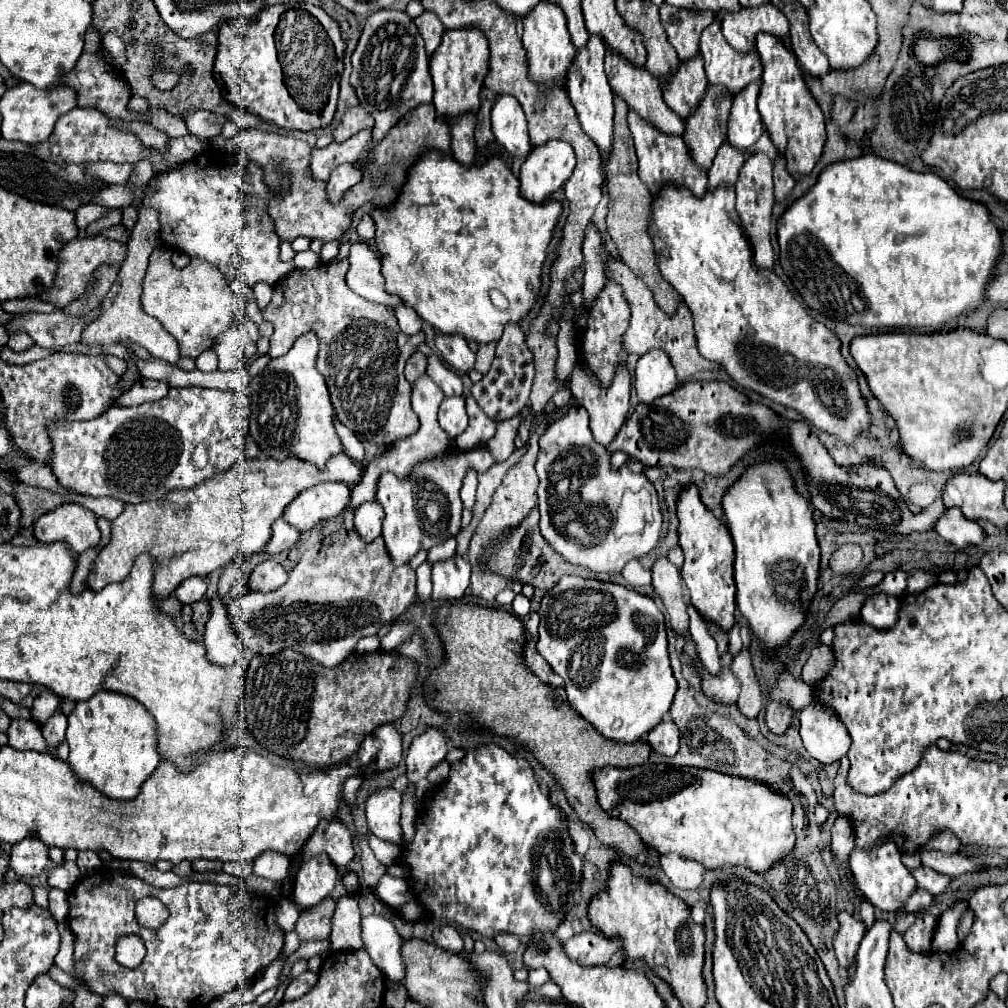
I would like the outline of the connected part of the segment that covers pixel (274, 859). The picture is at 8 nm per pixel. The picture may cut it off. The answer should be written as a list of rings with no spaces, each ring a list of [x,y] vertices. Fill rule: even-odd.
[[[274,850],[262,852],[252,862],[254,876],[262,876],[262,878],[268,878],[268,880],[274,880],[274,882],[282,882],[286,878],[288,866],[290,866],[288,856],[284,856],[280,852],[274,852]]]

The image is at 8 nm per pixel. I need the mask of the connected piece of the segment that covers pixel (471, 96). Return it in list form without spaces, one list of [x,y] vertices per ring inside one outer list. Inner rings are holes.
[[[450,30],[444,32],[440,48],[430,58],[430,74],[434,82],[434,108],[440,118],[454,120],[462,114],[476,114],[480,108],[480,88],[488,72],[488,48],[486,38],[470,30]]]

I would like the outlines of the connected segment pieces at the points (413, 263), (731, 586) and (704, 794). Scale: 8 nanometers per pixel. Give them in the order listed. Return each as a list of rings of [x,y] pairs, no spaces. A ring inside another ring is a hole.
[[[426,152],[426,156],[418,160],[418,166],[410,170],[410,180],[406,188],[402,188],[402,196],[398,196],[394,216],[370,212],[376,222],[374,240],[386,290],[398,296],[404,306],[412,308],[436,332],[458,334],[478,344],[498,342],[506,324],[520,324],[528,318],[542,290],[542,266],[560,214],[560,202],[526,202],[518,192],[518,178],[502,160],[492,158],[484,166],[462,166],[452,156],[438,156],[438,152]],[[490,290],[500,290],[506,296],[506,312],[494,308]]]
[[[694,486],[686,488],[678,498],[678,534],[684,552],[682,578],[690,590],[690,602],[706,624],[716,624],[722,632],[730,632],[736,624],[736,584],[734,584],[734,544],[728,528],[700,502]]]
[[[642,764],[642,766],[634,766],[634,768],[602,768],[594,772],[594,782],[596,782],[596,792],[598,792],[598,802],[600,806],[614,818],[624,820],[626,824],[630,824],[638,836],[642,838],[644,844],[656,848],[660,854],[678,854],[686,860],[694,860],[700,862],[706,870],[716,870],[722,866],[746,866],[750,872],[754,874],[766,874],[768,870],[772,870],[786,854],[792,852],[794,844],[796,844],[796,836],[792,832],[790,826],[790,818],[792,818],[792,802],[788,800],[788,796],[782,796],[782,792],[778,788],[772,788],[766,782],[758,782],[758,780],[750,780],[750,778],[742,778],[742,776],[728,776],[716,770],[702,770],[702,768],[674,768],[674,766],[664,766],[664,764]]]

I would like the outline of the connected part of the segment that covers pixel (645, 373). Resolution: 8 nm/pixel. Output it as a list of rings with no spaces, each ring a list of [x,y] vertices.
[[[648,352],[636,364],[636,396],[642,404],[652,404],[656,398],[670,394],[678,382],[674,366],[664,352]]]

